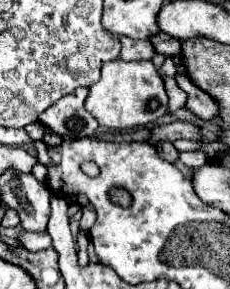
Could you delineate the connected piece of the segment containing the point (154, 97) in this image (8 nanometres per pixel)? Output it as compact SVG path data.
M109 61L101 67L101 79L89 87L85 109L101 127L123 131L139 125L149 125L167 113L165 83L151 61Z

